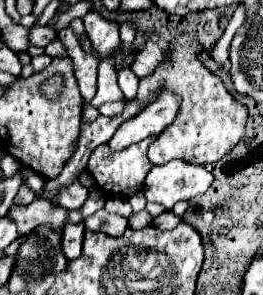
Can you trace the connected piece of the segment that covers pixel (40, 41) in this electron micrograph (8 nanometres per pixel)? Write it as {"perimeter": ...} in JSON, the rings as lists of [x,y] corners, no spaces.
{"perimeter":[[[35,25],[33,29],[31,29],[31,35],[29,35],[29,43],[31,45],[37,45],[37,47],[47,47],[51,41],[55,41],[55,39],[59,39],[59,35],[53,31],[53,29],[49,29],[49,27],[39,27],[39,25]]]}

